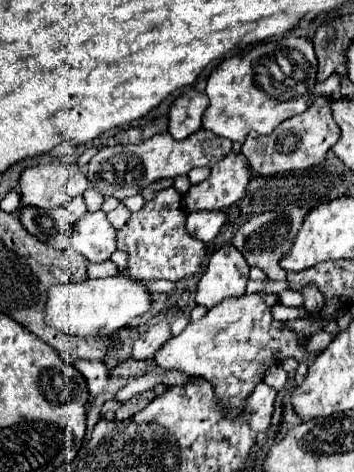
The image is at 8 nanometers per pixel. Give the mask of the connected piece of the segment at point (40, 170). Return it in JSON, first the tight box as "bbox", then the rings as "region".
{"bbox":[19,163,89,209],"region":[[[49,163],[25,169],[19,177],[21,203],[39,209],[55,209],[81,195],[89,187],[77,165]]]}

